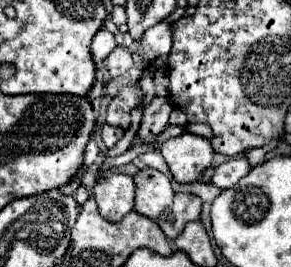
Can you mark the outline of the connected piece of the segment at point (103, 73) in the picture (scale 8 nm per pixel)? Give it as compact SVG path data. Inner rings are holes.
M117 46L109 58L97 66L97 80L105 80L105 78L117 78L117 76L123 76L131 70L133 66L132 54L127 48L121 48Z

